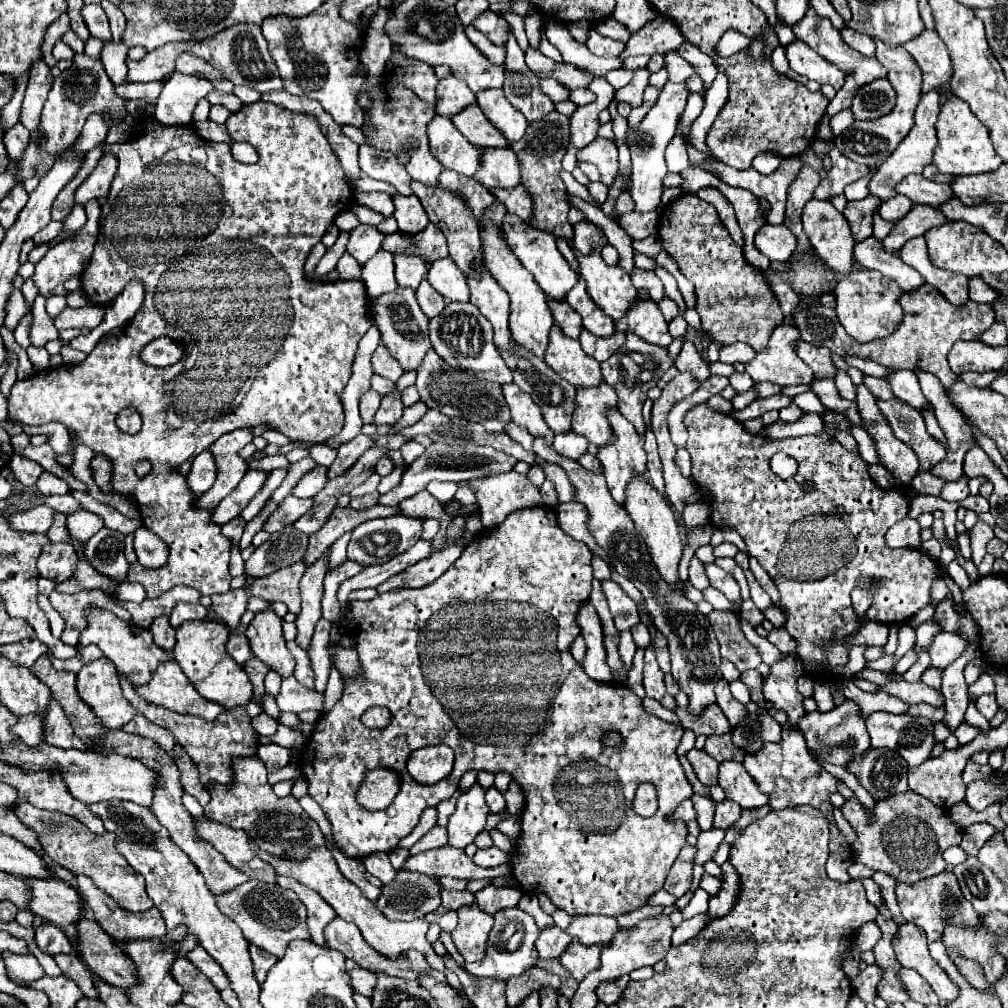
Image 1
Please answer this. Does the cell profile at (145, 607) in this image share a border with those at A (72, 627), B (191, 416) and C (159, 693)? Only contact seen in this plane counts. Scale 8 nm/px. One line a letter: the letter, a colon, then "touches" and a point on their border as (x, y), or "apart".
A: touches (124, 608)
B: touches (176, 586)
C: apart

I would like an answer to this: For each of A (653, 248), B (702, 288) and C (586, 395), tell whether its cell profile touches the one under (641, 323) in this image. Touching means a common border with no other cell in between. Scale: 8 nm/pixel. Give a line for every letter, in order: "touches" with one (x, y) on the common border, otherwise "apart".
A: apart
B: apart
C: apart

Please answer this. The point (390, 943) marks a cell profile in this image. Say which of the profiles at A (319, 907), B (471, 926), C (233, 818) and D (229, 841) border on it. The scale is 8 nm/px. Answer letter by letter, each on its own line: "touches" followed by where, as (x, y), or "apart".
A: touches (312, 889)
B: apart
C: touches (289, 857)
D: touches (268, 863)

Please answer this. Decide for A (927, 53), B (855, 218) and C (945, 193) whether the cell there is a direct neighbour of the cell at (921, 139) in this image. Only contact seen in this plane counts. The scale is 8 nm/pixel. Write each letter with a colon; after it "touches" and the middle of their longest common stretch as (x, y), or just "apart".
A: touches (929, 90)
B: touches (877, 196)
C: touches (904, 178)

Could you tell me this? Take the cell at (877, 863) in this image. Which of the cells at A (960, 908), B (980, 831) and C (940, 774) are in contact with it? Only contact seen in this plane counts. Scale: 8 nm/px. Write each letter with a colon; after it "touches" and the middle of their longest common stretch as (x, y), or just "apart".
A: touches (921, 879)
B: touches (961, 837)
C: touches (936, 804)

